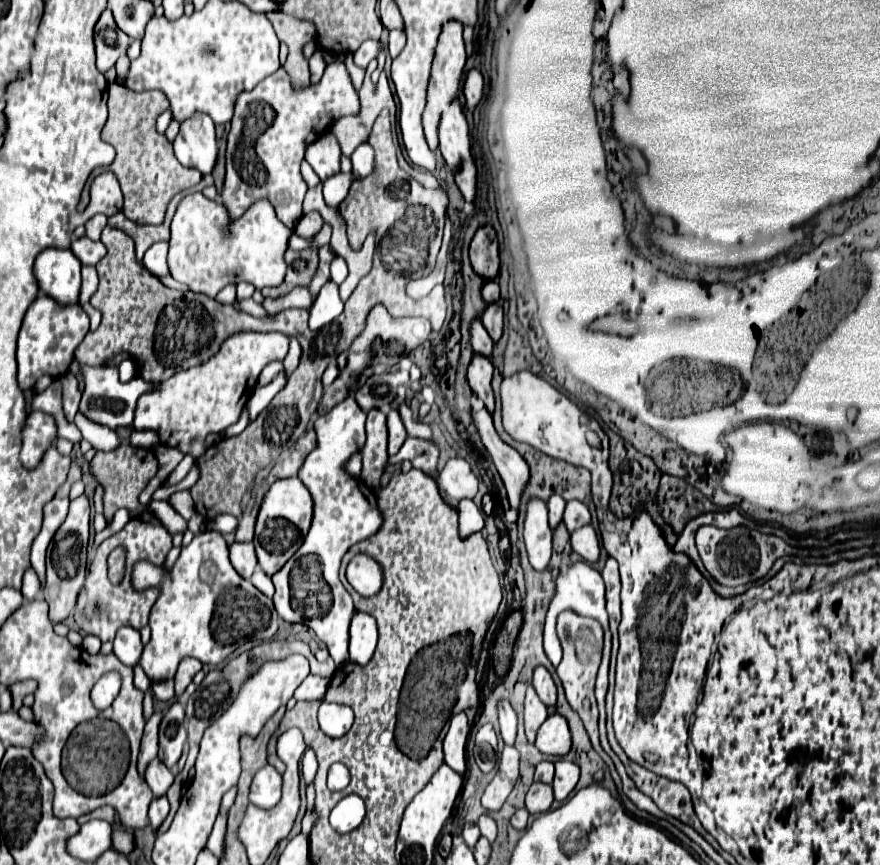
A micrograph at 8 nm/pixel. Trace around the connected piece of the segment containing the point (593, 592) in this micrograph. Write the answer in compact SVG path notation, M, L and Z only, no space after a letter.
M576 562L576 564L566 566L566 568L560 570L560 574L556 578L556 594L550 600L550 606L548 606L548 612L546 612L546 626L544 626L544 650L546 650L546 656L550 658L550 662L554 666L558 666L560 660L562 660L562 648L560 648L560 642L556 640L556 636L552 636L552 624L556 622L558 614L566 608L572 608L574 612L578 612L582 616L598 620L604 628L606 644L608 644L610 630L608 630L608 614L606 614L606 608L604 608L604 580L602 580L600 572L594 570L588 562Z

